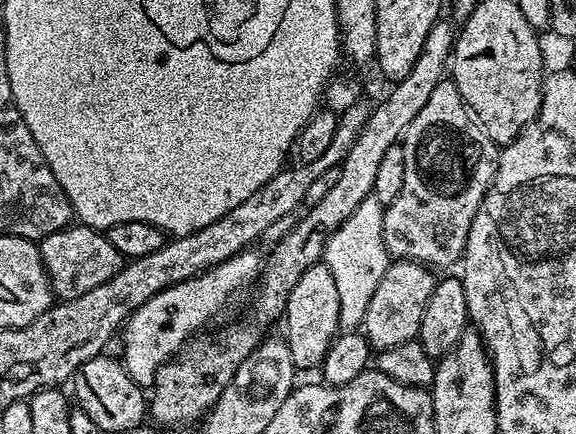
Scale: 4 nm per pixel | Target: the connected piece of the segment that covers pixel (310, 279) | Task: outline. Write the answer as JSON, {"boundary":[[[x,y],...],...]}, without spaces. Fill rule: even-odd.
{"boundary":[[[324,263],[310,266],[294,290],[290,290],[290,298],[284,307],[282,317],[282,335],[284,341],[290,346],[290,358],[294,358],[294,366],[297,370],[304,368],[319,369],[326,358],[326,350],[330,350],[332,341],[341,331],[338,314],[338,286],[334,286],[334,274]]]}

